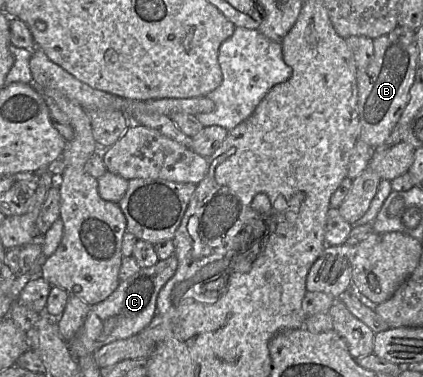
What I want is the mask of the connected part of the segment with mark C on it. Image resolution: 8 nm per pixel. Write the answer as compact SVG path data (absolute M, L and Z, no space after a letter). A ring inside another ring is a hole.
M173 254L165 260L159 260L152 267L141 268L132 277L121 281L107 299L91 306L81 330L67 344L71 355L76 359L94 354L106 344L127 339L144 330L157 314L157 298L160 290L174 276L177 267L177 257Z

